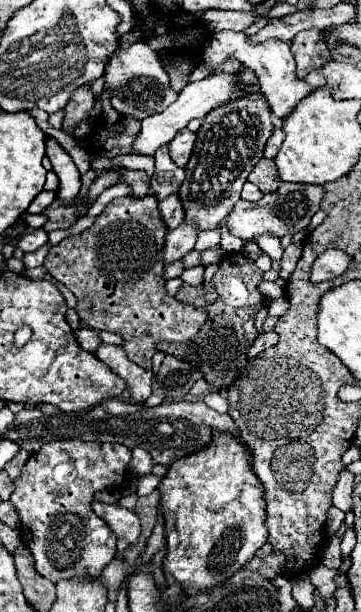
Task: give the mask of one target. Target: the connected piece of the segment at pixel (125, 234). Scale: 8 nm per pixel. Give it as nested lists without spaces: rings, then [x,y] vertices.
[[[154,196],[144,198],[116,198],[112,200],[96,222],[84,230],[82,234],[68,236],[60,244],[52,246],[44,268],[48,274],[62,282],[76,296],[76,312],[84,326],[94,330],[108,330],[122,338],[122,348],[126,356],[142,368],[152,368],[152,356],[158,352],[158,344],[162,342],[186,342],[190,340],[200,326],[206,322],[206,310],[194,308],[190,304],[176,302],[176,298],[168,296],[164,290],[164,266],[162,266],[162,242],[166,236],[166,226],[162,226],[162,218],[158,214],[158,200]]]

